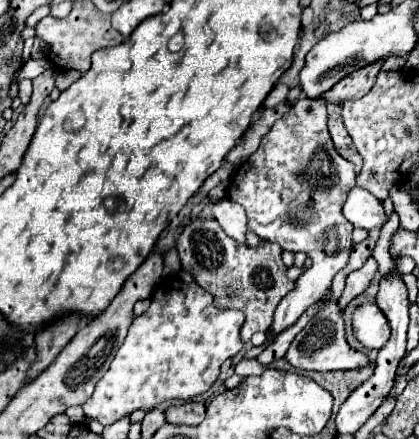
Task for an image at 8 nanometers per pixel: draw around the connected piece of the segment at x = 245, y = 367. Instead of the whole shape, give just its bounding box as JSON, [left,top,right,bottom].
[234,358,262,376]

